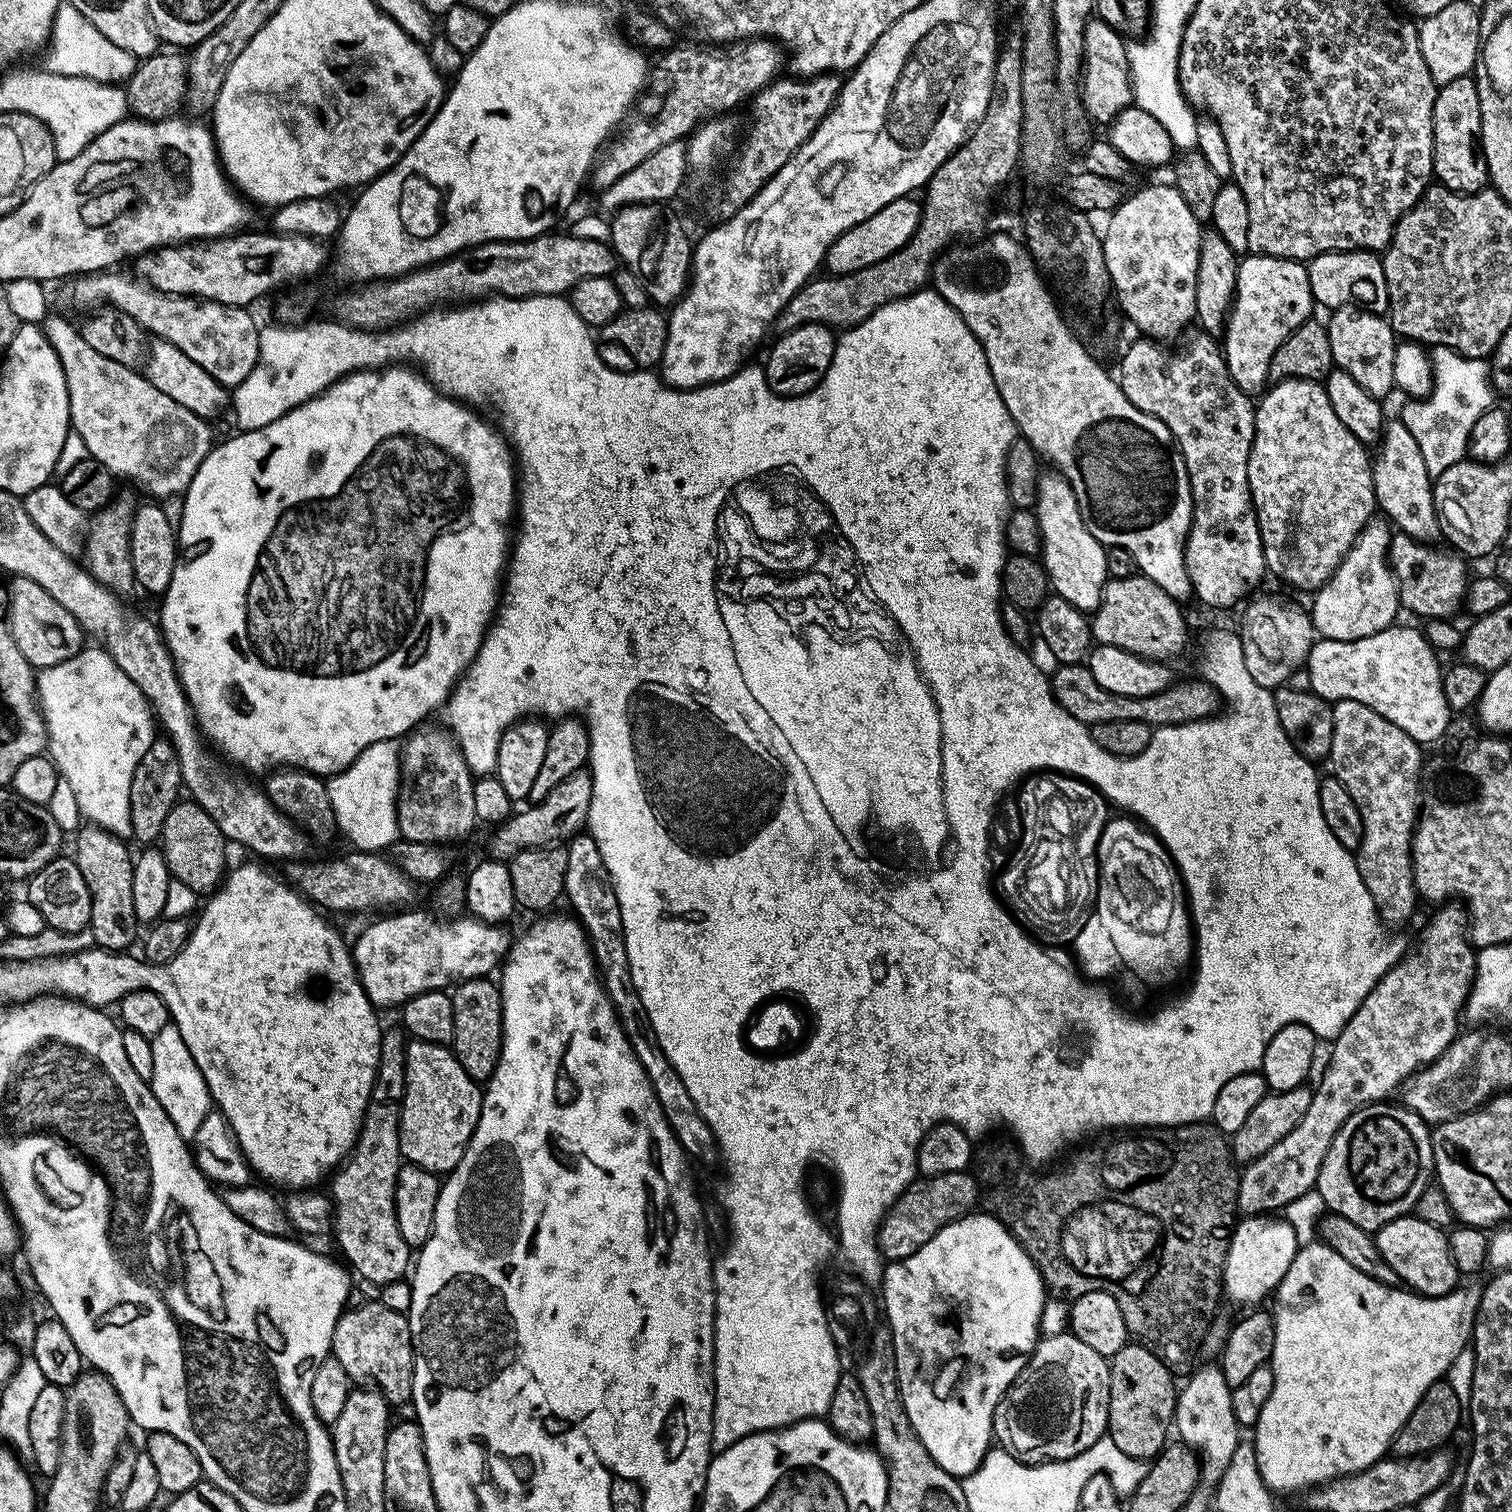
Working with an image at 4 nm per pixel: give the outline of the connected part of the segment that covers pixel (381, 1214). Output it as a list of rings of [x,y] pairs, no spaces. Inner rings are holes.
[[[400,1026],[390,1029],[389,1032],[387,1029],[381,1035],[380,1065],[376,1068],[372,1099],[368,1101],[368,1109],[356,1145],[343,1164],[330,1176],[336,1244],[344,1254],[343,1259],[350,1265],[351,1271],[355,1275],[357,1272],[362,1279],[369,1280],[370,1283],[376,1284],[375,1286],[405,1279],[410,1268],[410,1249],[406,1238],[402,1238],[402,1230],[398,1230],[394,1202],[398,1170],[402,1163],[400,1106],[397,1102],[404,1099],[406,1090],[406,1050],[409,1043],[405,1029]]]

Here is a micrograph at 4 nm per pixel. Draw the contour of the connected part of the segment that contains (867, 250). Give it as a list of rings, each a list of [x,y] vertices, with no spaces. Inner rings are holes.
[[[911,195],[898,198],[894,202],[882,206],[882,210],[878,210],[878,214],[870,214],[870,218],[866,218],[866,222],[858,222],[858,226],[846,230],[846,234],[842,234],[829,246],[828,253],[824,256],[827,271],[834,276],[854,274],[854,270],[874,266],[874,262],[882,262],[882,258],[890,258],[898,250],[902,250],[902,246],[906,246],[906,242],[910,242],[910,238],[914,238],[920,225],[922,204],[919,199],[912,199],[916,198]]]

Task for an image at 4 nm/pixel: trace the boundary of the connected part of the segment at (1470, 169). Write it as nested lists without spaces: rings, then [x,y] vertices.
[[[1471,75],[1439,85],[1432,115],[1432,171],[1439,183],[1455,192],[1481,192],[1489,187],[1488,167],[1478,147],[1480,103]]]

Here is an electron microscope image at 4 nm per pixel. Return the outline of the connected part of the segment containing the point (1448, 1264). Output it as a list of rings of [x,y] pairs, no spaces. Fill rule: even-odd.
[[[1415,1214],[1399,1216],[1390,1222],[1386,1229],[1388,1250],[1386,1257],[1397,1272],[1398,1278],[1411,1291],[1433,1298],[1447,1297],[1448,1292],[1458,1287],[1458,1273],[1454,1266],[1454,1258],[1448,1249],[1448,1238],[1445,1229],[1434,1226]]]

